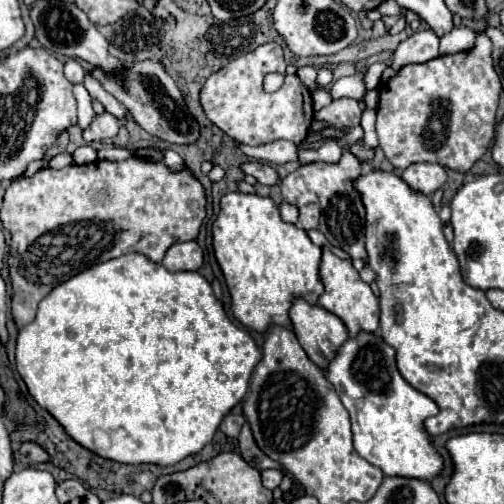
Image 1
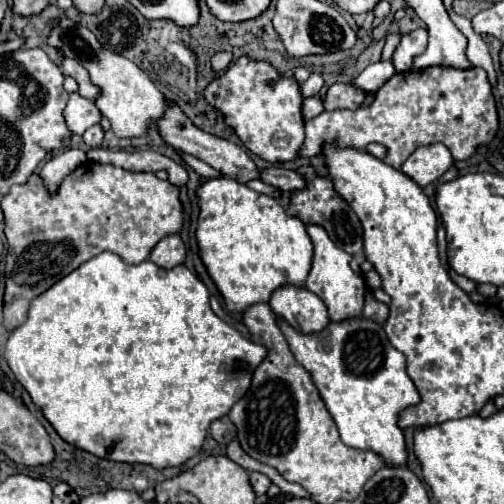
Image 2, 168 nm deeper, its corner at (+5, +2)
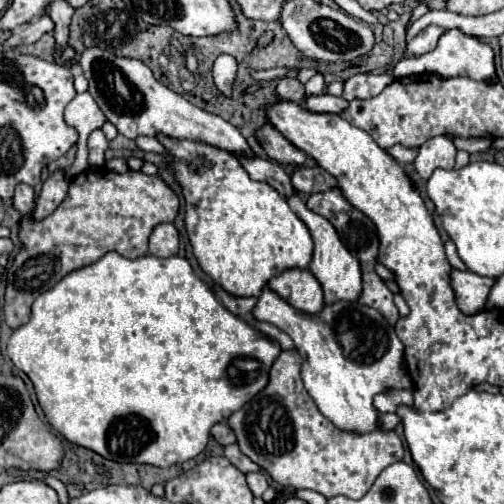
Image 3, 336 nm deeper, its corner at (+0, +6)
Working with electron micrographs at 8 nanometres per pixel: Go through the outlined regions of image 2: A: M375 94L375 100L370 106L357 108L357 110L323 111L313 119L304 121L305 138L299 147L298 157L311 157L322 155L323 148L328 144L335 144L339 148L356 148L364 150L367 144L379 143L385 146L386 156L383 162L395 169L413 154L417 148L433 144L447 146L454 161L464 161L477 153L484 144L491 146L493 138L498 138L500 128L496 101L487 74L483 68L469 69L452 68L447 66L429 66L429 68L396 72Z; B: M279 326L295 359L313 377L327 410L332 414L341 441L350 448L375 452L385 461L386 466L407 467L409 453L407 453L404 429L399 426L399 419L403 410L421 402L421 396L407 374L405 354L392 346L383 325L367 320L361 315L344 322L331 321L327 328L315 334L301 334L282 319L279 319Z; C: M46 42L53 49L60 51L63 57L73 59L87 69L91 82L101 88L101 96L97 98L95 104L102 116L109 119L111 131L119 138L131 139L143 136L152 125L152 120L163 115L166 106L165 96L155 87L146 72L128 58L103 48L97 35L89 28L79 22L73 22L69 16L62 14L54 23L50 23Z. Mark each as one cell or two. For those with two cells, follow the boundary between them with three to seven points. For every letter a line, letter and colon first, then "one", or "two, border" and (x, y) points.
A: one
B: one
C: one

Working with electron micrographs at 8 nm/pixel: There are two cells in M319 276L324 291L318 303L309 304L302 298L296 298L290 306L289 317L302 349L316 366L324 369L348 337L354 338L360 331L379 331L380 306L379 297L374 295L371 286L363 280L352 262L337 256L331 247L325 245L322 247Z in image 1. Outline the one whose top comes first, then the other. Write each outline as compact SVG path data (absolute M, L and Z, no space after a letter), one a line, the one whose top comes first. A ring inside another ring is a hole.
M323 245L319 276L324 286L324 291L318 298L318 305L342 320L349 337L354 338L360 331L379 331L379 297L374 295L371 286L363 280L361 273L352 266L350 260L342 259L342 257L333 253L331 247Z
M296 298L289 317L298 343L310 360L324 369L349 337L342 320L317 304Z

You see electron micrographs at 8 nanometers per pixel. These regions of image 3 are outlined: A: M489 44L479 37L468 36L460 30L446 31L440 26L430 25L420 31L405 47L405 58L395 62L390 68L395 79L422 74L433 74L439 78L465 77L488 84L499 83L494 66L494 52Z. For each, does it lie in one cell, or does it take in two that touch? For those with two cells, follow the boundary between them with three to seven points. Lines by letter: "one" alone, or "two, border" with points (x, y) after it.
A: two, border (446, 31), (430, 51), (421, 55), (406, 57)

